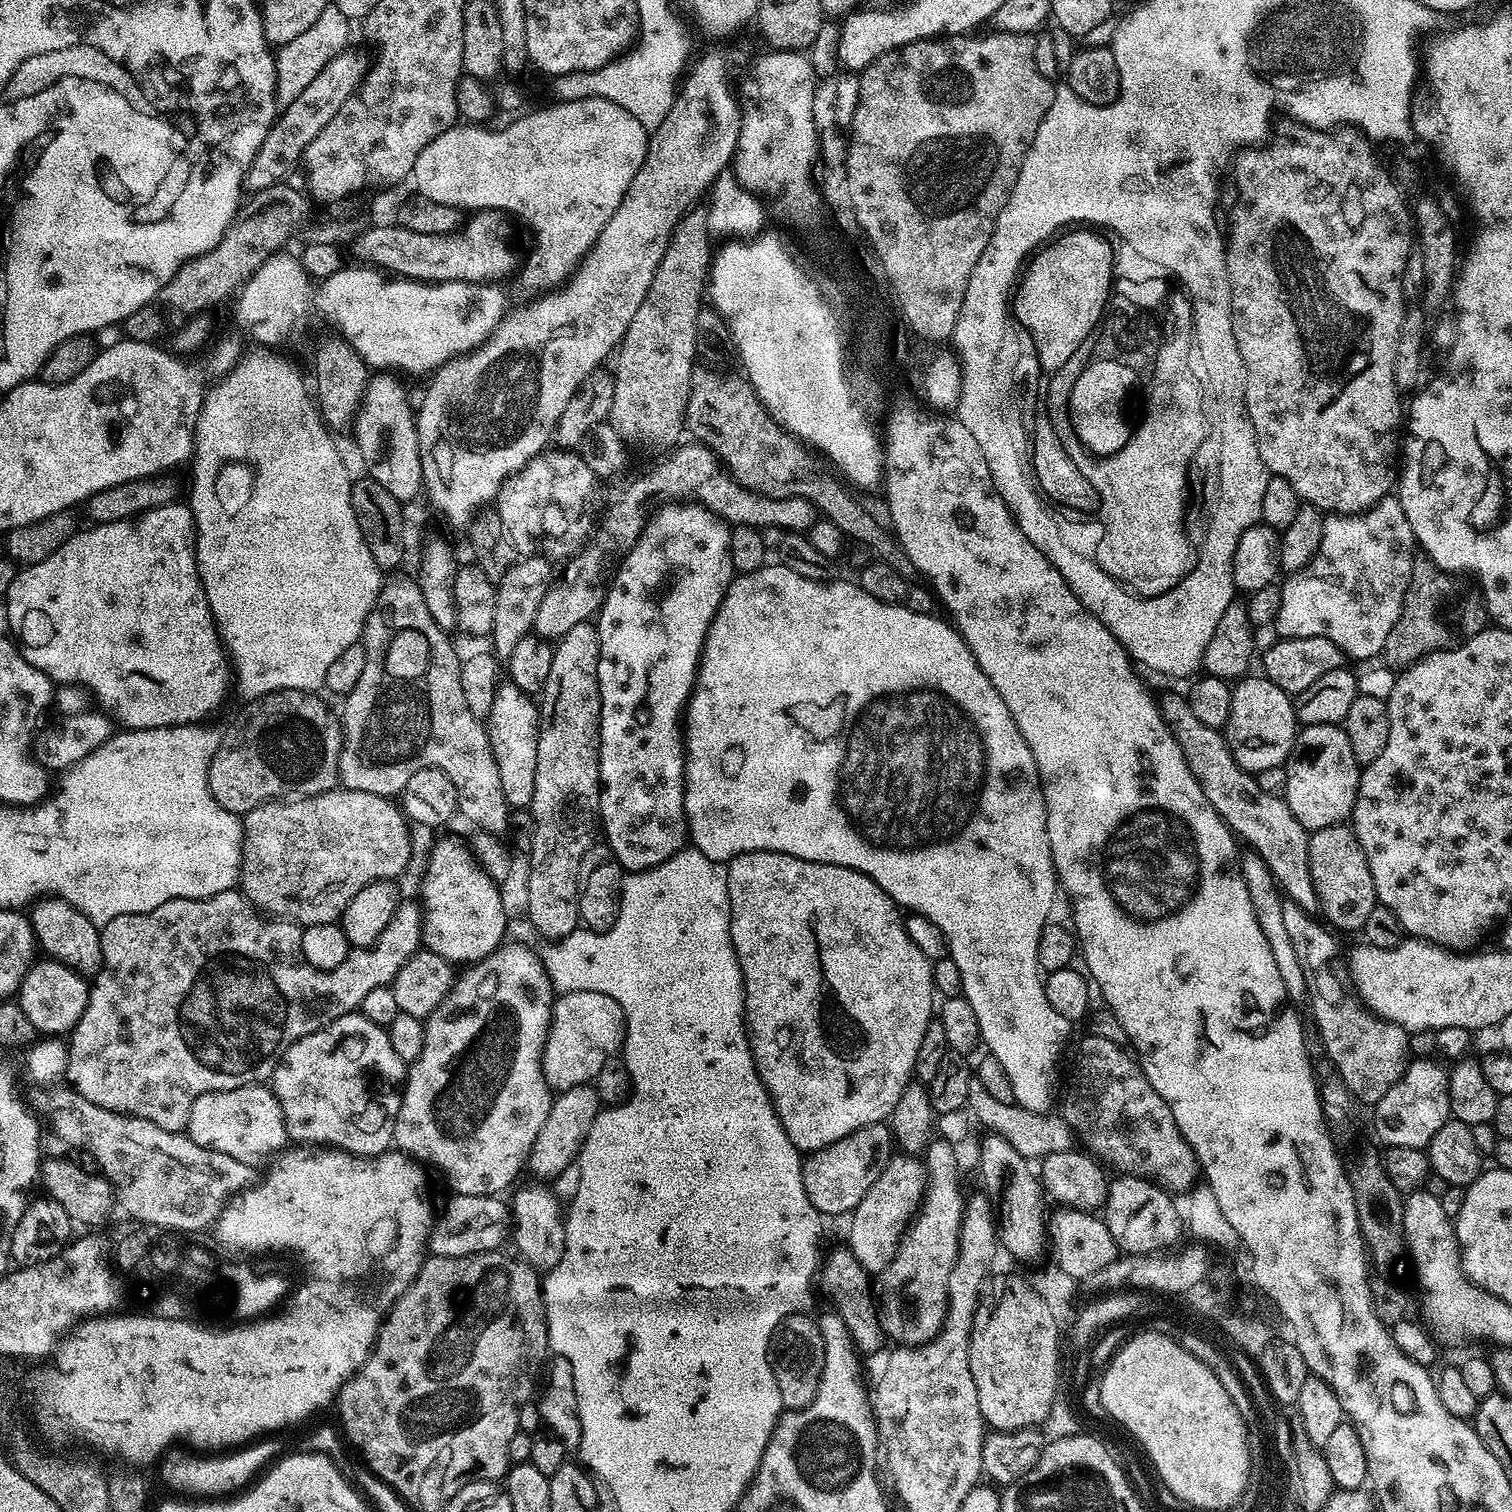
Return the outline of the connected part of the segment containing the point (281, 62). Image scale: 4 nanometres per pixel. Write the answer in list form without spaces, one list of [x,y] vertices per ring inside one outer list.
[[[333,4],[324,7],[322,14],[318,16],[316,23],[310,26],[305,33],[298,34],[294,41],[281,45],[275,53],[276,58],[276,106],[283,111],[302,94],[306,87],[317,78],[319,71],[330,60],[344,51],[350,40],[351,19],[347,18],[342,11]]]

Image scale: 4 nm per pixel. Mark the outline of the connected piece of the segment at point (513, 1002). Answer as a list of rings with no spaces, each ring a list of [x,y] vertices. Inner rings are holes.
[[[501,943],[499,948],[485,960],[478,960],[475,964],[463,969],[464,977],[457,979],[449,989],[444,1001],[435,1008],[423,1021],[424,1041],[422,1052],[416,1060],[407,1065],[406,1075],[400,1093],[400,1109],[394,1120],[394,1134],[392,1144],[399,1151],[409,1154],[418,1162],[436,1163],[444,1171],[451,1190],[457,1196],[494,1196],[504,1194],[504,1191],[516,1180],[516,1175],[525,1171],[528,1155],[534,1146],[534,1138],[538,1138],[538,1130],[546,1123],[546,1114],[550,1114],[550,1106],[554,1093],[548,1087],[544,1077],[544,1043],[548,1037],[548,1028],[552,1025],[552,1006],[554,1003],[554,989],[548,971],[544,969],[543,959],[532,948],[524,944]]]

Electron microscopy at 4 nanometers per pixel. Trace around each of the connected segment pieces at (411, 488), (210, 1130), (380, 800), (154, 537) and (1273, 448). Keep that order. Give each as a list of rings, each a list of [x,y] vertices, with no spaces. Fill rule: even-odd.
[[[390,372],[375,373],[368,382],[353,419],[358,452],[366,464],[367,475],[400,503],[417,496],[423,489],[420,447],[418,446],[415,409],[406,396],[403,384]]]
[[[264,1084],[202,1094],[190,1106],[186,1134],[198,1142],[198,1146],[206,1146],[218,1154],[230,1154],[230,1158],[238,1158],[238,1162],[249,1166],[256,1166],[263,1156],[271,1157],[283,1149],[288,1140],[280,1103],[271,1087]]]
[[[333,790],[319,792],[317,796],[302,796],[288,798],[283,802],[260,804],[254,810],[247,812],[242,820],[242,863],[238,884],[248,903],[269,917],[290,920],[301,926],[337,923],[340,915],[346,910],[350,898],[354,898],[354,894],[358,894],[358,890],[362,890],[367,884],[373,884],[375,880],[395,881],[396,876],[402,875],[404,867],[408,864],[408,858],[412,854],[408,846],[408,828],[410,829],[410,826],[403,811],[397,805],[395,808],[392,804],[395,803],[389,797],[379,796],[378,794]]]
[[[173,502],[162,506],[161,508],[151,508],[148,512],[141,512],[139,516],[132,517],[131,520],[119,520],[118,522],[110,522],[109,524],[97,524],[89,527],[89,532],[84,530],[77,531],[76,535],[71,536],[62,546],[58,546],[58,550],[54,550],[54,554],[50,554],[50,558],[46,558],[37,564],[29,564],[21,567],[12,579],[12,584],[8,588],[6,595],[6,603],[8,606],[8,630],[11,639],[15,641],[20,649],[20,654],[26,658],[26,662],[30,662],[38,670],[42,670],[57,685],[60,684],[81,684],[84,688],[89,688],[96,695],[96,700],[101,709],[105,713],[110,714],[111,719],[117,725],[123,726],[125,729],[133,728],[173,728],[174,726],[182,726],[183,724],[200,724],[207,718],[211,712],[216,712],[220,708],[220,703],[228,696],[228,680],[230,684],[230,660],[226,655],[226,649],[221,641],[220,633],[216,630],[216,622],[212,619],[212,611],[208,605],[208,599],[204,593],[204,587],[200,581],[200,571],[196,569],[196,525],[192,523],[192,510],[187,503]]]
[[[1299,122],[1291,126],[1293,128],[1286,129],[1281,136],[1273,135],[1263,146],[1245,147],[1234,160],[1236,205],[1232,208],[1228,228],[1226,224],[1224,257],[1232,291],[1234,342],[1238,342],[1238,350],[1246,366],[1246,410],[1254,426],[1258,454],[1262,454],[1262,462],[1271,475],[1286,478],[1303,503],[1312,504],[1325,514],[1360,514],[1389,495],[1398,480],[1402,421],[1406,412],[1402,404],[1400,408],[1402,396],[1394,378],[1394,358],[1406,311],[1404,271],[1408,255],[1414,250],[1414,221],[1409,205],[1404,205],[1401,185],[1389,169],[1387,172],[1380,165],[1372,149],[1375,148],[1373,141],[1363,132],[1348,126],[1340,126],[1335,130],[1309,128]]]

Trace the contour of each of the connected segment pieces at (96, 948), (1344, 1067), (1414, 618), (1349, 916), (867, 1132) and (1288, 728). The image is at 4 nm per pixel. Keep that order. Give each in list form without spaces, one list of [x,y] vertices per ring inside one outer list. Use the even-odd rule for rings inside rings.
[[[48,898],[31,905],[30,919],[39,951],[47,959],[56,960],[85,978],[95,978],[98,975],[104,965],[100,928],[94,922],[90,922],[86,914],[82,914],[65,900]]]
[[[1288,908],[1288,929],[1294,953],[1302,966],[1308,987],[1307,1007],[1312,1007],[1312,1020],[1320,1031],[1320,1044],[1333,1064],[1335,1075],[1340,1076],[1351,1095],[1367,1106],[1374,1106],[1390,1090],[1392,1084],[1401,1080],[1408,1068],[1411,1052],[1409,1033],[1394,1022],[1384,1020],[1369,1012],[1347,987],[1340,985],[1332,973],[1332,959],[1336,956],[1336,940],[1333,933],[1319,919],[1307,912],[1296,912]]]
[[[1413,559],[1412,577],[1400,617],[1398,622],[1394,622],[1394,630],[1390,630],[1384,643],[1382,660],[1389,669],[1403,670],[1432,652],[1455,648],[1461,636],[1464,640],[1474,638],[1474,634],[1481,632],[1489,623],[1483,595],[1479,591],[1471,592],[1466,585],[1456,580],[1459,579],[1453,573],[1442,571],[1433,560]],[[1460,631],[1464,631],[1461,636]]]
[[[1347,823],[1335,824],[1311,833],[1308,837],[1308,866],[1319,911],[1324,911],[1323,919],[1333,929],[1359,933],[1378,901],[1374,878],[1370,878],[1370,866],[1366,862],[1366,854],[1362,854],[1355,827]]]
[[[873,1126],[854,1130],[846,1138],[838,1138],[838,1142],[830,1142],[817,1152],[809,1152],[803,1157],[802,1186],[806,1186],[806,1198],[825,1217],[840,1216],[858,1206],[862,1202],[864,1192],[870,1190],[874,1182],[878,1182],[878,1174],[885,1168],[890,1159],[890,1132],[887,1127]]]
[[[1245,675],[1235,681],[1228,720],[1222,731],[1234,762],[1255,774],[1279,768],[1287,761],[1292,753],[1292,745],[1296,742],[1298,721],[1293,697],[1274,686],[1267,676],[1252,675]]]

